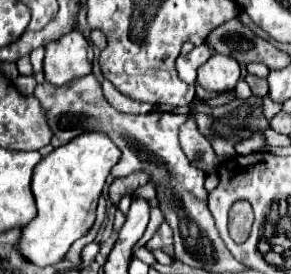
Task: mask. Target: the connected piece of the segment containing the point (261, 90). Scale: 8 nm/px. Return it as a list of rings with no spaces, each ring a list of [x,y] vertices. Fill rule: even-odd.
[[[247,75],[247,77],[245,77],[245,81],[249,83],[249,87],[251,87],[253,95],[263,97],[263,95],[267,93],[267,79],[259,79],[259,77],[255,77],[255,75]]]

